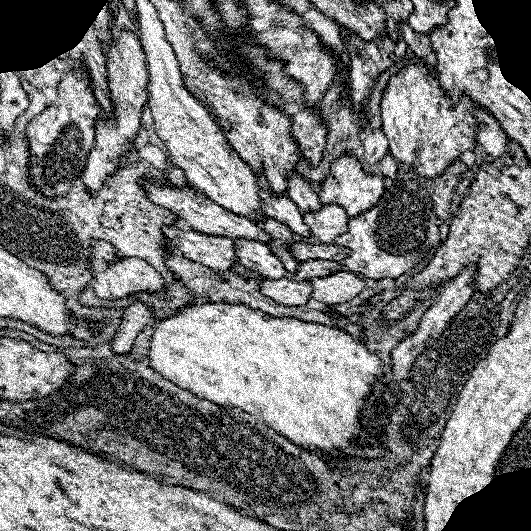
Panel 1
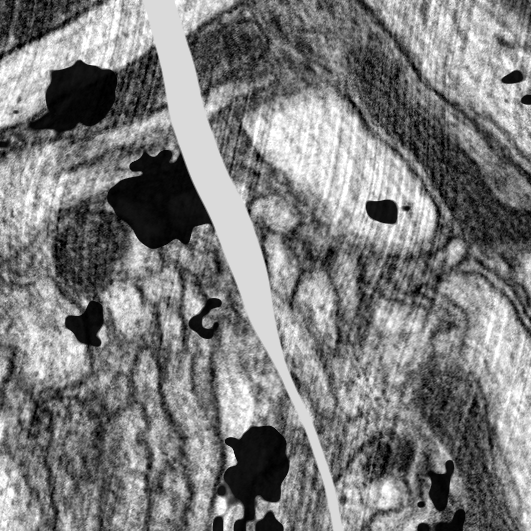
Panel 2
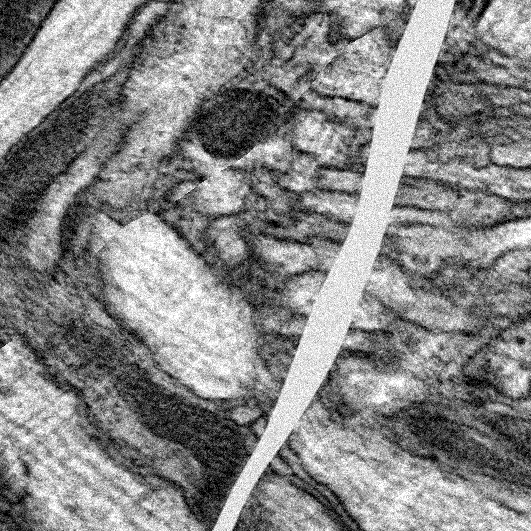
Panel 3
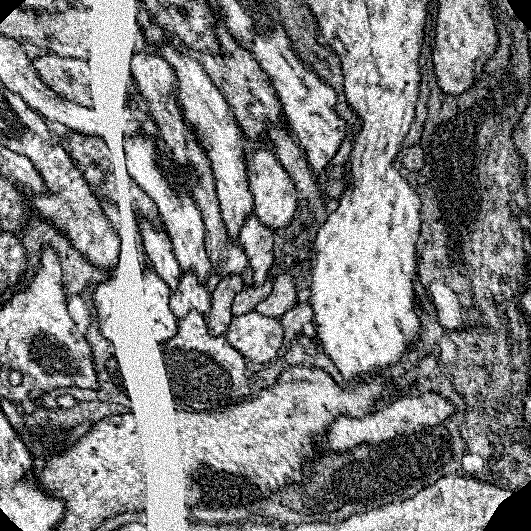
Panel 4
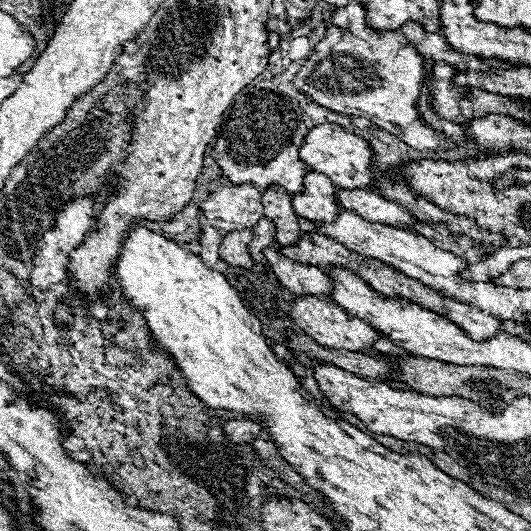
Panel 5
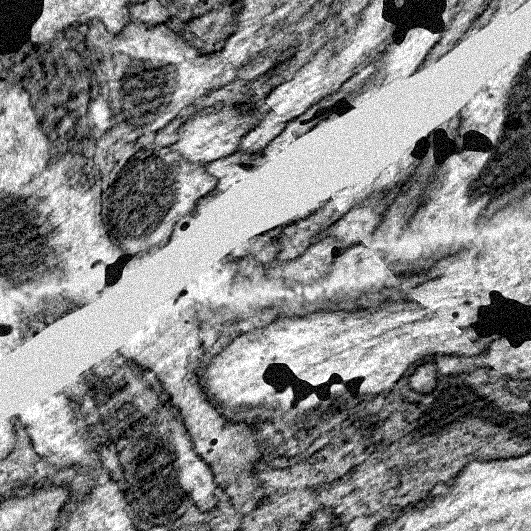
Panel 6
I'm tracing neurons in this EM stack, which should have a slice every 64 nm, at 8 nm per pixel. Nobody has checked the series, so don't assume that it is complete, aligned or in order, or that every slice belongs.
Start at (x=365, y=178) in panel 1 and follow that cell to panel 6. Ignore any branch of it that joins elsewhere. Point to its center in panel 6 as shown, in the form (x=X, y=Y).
(x=214, y=134)

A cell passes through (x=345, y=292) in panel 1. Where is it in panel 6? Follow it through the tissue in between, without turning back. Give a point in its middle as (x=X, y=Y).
(x=209, y=279)

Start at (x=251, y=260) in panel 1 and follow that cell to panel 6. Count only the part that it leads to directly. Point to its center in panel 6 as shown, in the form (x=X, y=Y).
(x=319, y=258)

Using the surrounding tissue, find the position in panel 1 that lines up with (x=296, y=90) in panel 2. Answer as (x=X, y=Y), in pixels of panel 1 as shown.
(x=339, y=413)

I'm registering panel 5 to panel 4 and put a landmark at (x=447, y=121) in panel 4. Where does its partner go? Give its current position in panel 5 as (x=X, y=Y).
(x=243, y=479)

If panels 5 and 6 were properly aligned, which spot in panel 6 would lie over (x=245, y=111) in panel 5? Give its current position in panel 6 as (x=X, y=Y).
(x=115, y=212)

